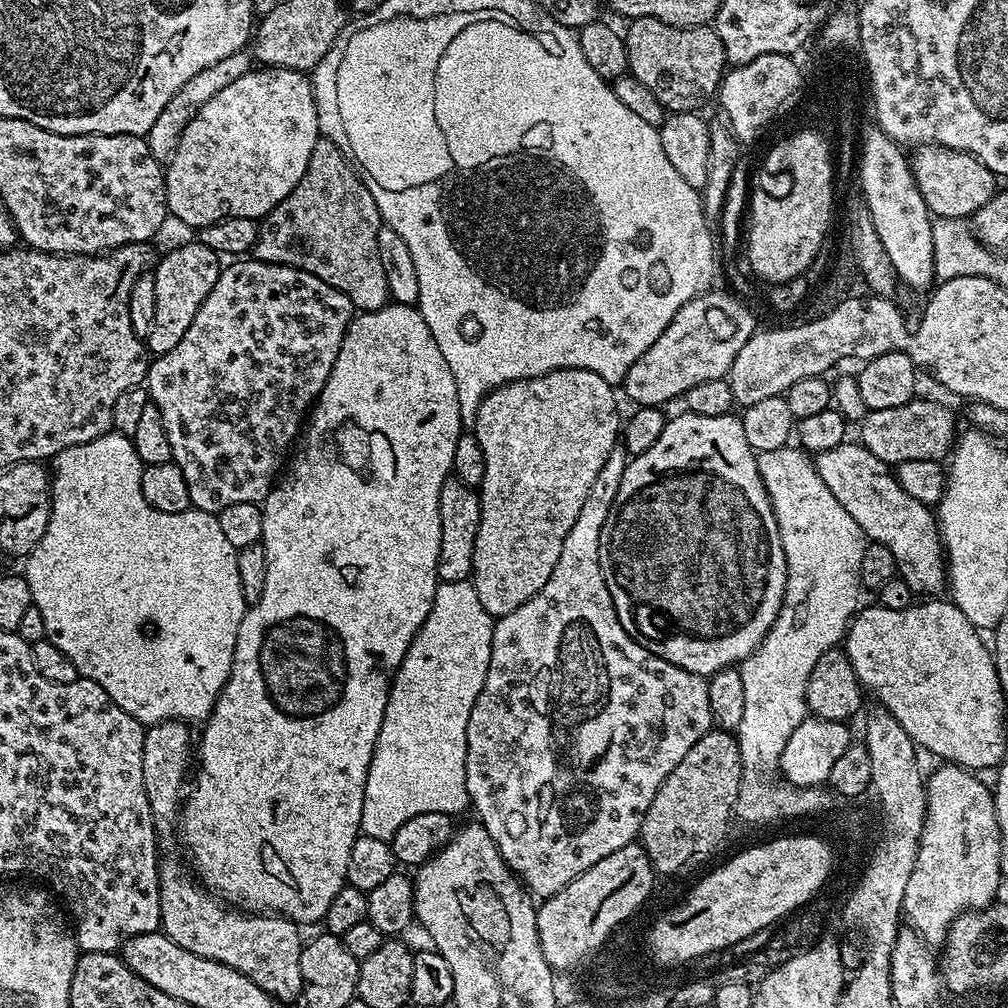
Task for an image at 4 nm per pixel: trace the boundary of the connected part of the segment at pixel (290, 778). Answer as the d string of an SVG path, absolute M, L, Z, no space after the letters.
M390 302L373 312L353 315L352 323L342 338L338 358L334 358L330 378L326 378L326 386L307 417L302 432L304 448L295 449L296 457L294 452L286 471L264 499L262 543L266 554L266 587L262 590L262 598L245 611L238 626L238 642L228 681L217 696L212 713L202 724L204 737L198 740L200 777L196 780L196 789L187 793L178 817L178 837L192 855L191 867L199 883L217 897L228 902L244 900L243 907L253 914L279 914L300 926L319 925L326 910L330 910L334 894L346 886L350 850L357 836L361 835L366 774L378 730L382 726L388 691L392 688L392 679L400 668L402 658L406 658L408 647L426 622L434 602L438 583L436 563L442 546L440 495L442 486L450 479L454 446L461 431L458 386L454 386L454 374L450 374L450 366L446 366L446 358L442 358L442 350L438 350L438 342L434 342L434 334L430 334L430 326L426 326L426 318L422 318L419 307Z

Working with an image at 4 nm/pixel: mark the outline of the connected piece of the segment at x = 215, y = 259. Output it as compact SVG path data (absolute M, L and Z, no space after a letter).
M180 244L168 253L161 255L154 265L154 290L156 291L156 313L154 327L150 330L146 348L153 357L166 354L182 342L182 334L190 330L190 322L194 322L194 314L206 302L206 294L214 290L214 282L218 282L222 271L221 253L210 250L205 244Z

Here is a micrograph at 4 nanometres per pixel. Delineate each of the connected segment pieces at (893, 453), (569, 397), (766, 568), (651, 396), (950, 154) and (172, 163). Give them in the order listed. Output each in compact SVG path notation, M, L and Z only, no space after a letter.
M913 398L903 406L891 410L871 410L859 421L859 443L874 458L882 458L889 466L908 461L943 461L955 447L958 436L956 418L944 404L934 400Z
M559 368L553 372L547 372L534 378L525 380L511 380L508 384L503 384L501 388L494 388L487 396L481 400L476 418L474 421L474 431L478 442L482 446L482 454L486 454L486 474L478 486L480 493L480 521L478 522L478 534L474 538L474 558L472 559L471 582L478 590L478 599L482 606L492 617L499 618L518 610L546 582L550 579L550 574L554 574L554 566L558 563L558 558L562 555L562 542L566 542L566 534L570 534L570 526L574 526L574 521L578 518L578 513L582 510L582 502L586 502L586 494L590 494L590 486L594 486L594 478L598 478L598 470L606 466L606 458L610 458L610 450L618 447L618 441L622 436L622 415L616 409L616 392L613 385L606 382L606 378L598 378L590 370L578 370L577 368Z
M687 410L681 413L681 416L676 416L673 420L671 417L665 423L658 442L654 442L654 446L650 446L646 454L638 454L629 459L622 474L622 482L618 486L618 495L614 497L614 506L610 506L606 526L602 526L600 573L606 578L606 586L610 590L618 622L622 622L626 634L630 634L634 642L650 650L650 654L690 674L707 678L718 670L739 665L747 660L748 655L760 645L762 638L766 638L770 626L774 626L786 590L786 554L782 550L782 538L778 534L778 522L774 518L768 491L756 465L757 453L753 452L750 442L746 442L740 416L729 414L706 418L702 414Z
M709 290L703 296L695 296L674 314L670 326L662 330L658 342L626 370L622 392L633 400L633 405L660 408L667 400L679 401L685 392L698 382L725 379L732 371L738 350L757 331L756 316L747 308L739 295Z
M921 144L911 153L910 163L918 190L936 218L971 218L998 191L996 173L970 152L944 148L940 144Z
M267 66L249 70L246 74L242 74L242 78L234 78L234 82L230 82L230 86L218 90L218 94L214 94L214 98L210 98L210 102L206 102L206 106L202 106L202 110L198 110L198 114L190 122L190 126L186 126L186 130L182 130L182 138L174 150L172 159L167 161L164 174L168 211L173 217L177 216L182 223L189 224L193 230L205 228L226 218L250 218L259 221L267 216L270 210L274 210L274 206L281 204L290 194L290 190L294 190L294 186L298 186L298 182L306 174L310 154L319 139L321 139L321 135L318 114L316 113L316 96L312 92L312 81L305 73L295 72L289 68Z

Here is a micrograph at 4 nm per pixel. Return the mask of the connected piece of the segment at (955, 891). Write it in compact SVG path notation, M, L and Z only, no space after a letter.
M947 762L939 765L929 775L926 780L928 790L928 809L926 810L926 818L922 826L922 834L920 835L920 845L918 846L918 862L914 862L914 874L910 874L910 883L906 885L906 898L904 899L904 907L902 909L903 919L906 921L907 927L913 928L919 936L922 937L924 943L929 946L943 945L945 938L948 937L948 931L959 916L963 912L971 912L978 908L987 908L989 904L997 899L996 891L1000 888L1002 877L1000 875L1000 831L998 830L998 818L996 817L996 807L994 806L994 798L992 797L993 789L988 788L979 780L979 775L973 774L969 769L962 768L958 764L949 764Z

